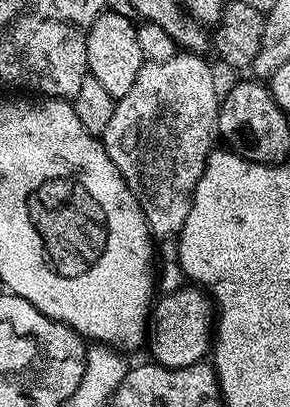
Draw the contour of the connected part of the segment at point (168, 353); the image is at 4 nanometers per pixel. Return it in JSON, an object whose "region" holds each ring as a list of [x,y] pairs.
{"region":[[[186,287],[164,294],[152,306],[151,320],[147,325],[147,350],[158,365],[167,369],[182,369],[205,361],[210,356],[214,336],[215,305],[200,287]]]}

